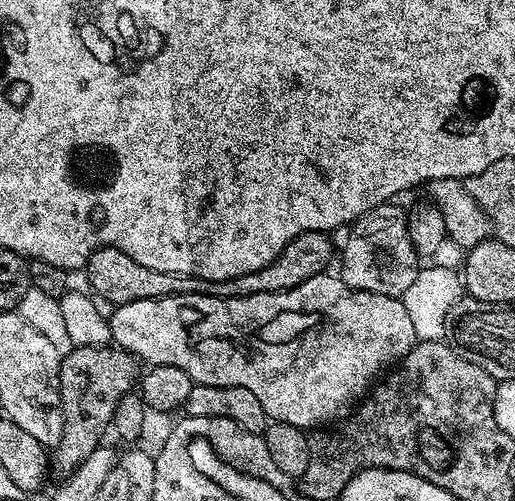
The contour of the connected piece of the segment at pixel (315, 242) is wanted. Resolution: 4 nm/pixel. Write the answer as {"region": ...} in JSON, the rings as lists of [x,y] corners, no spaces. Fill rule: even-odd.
{"region":[[[320,230],[303,232],[292,238],[283,248],[283,252],[274,262],[259,268],[255,272],[247,272],[238,278],[226,282],[208,282],[202,278],[185,278],[182,274],[171,272],[155,272],[155,268],[147,268],[139,264],[139,260],[131,260],[127,252],[119,252],[114,246],[99,248],[89,256],[83,267],[83,274],[89,277],[88,289],[93,294],[103,296],[122,306],[131,300],[151,300],[172,294],[209,294],[212,298],[242,298],[248,294],[274,294],[280,290],[290,290],[316,274],[324,274],[330,269],[329,261],[335,258],[335,247],[328,233]]]}

